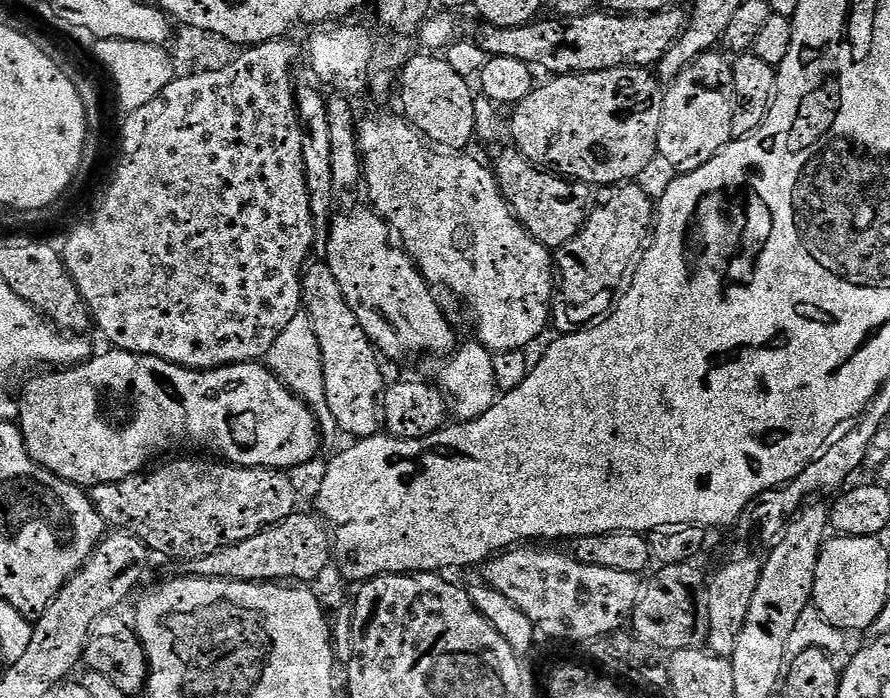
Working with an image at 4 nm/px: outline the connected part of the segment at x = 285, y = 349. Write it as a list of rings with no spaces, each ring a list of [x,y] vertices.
[[[300,311],[298,315],[286,325],[286,330],[278,334],[274,346],[270,346],[266,357],[266,367],[283,382],[290,391],[304,401],[312,413],[316,415],[317,425],[325,437],[337,435],[336,419],[330,414],[330,406],[326,402],[326,386],[322,374],[322,350],[318,346],[318,334],[314,334],[314,326],[310,322],[308,313]]]

